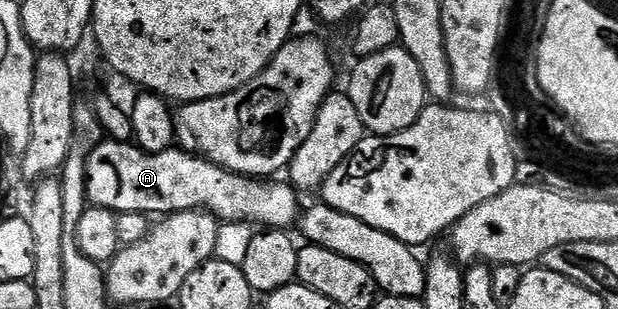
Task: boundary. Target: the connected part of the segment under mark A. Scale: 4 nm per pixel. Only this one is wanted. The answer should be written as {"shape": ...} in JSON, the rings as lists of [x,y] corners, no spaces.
{"shape":[[[104,139],[98,146],[95,147],[95,149],[92,151],[92,155],[88,159],[88,183],[86,184],[86,195],[89,201],[90,205],[98,205],[102,209],[110,209],[113,213],[119,214],[119,213],[144,213],[147,215],[153,215],[153,213],[158,213],[157,215],[169,215],[171,213],[183,213],[184,211],[188,209],[205,209],[207,213],[211,213],[213,217],[218,218],[219,222],[225,223],[228,221],[244,221],[247,222],[255,227],[265,227],[268,229],[285,229],[289,230],[291,228],[290,225],[297,226],[300,221],[300,208],[298,209],[298,197],[299,194],[296,192],[293,185],[289,183],[283,183],[283,185],[270,185],[274,183],[267,183],[265,180],[262,179],[255,179],[252,177],[243,177],[241,173],[229,173],[227,169],[221,169],[219,165],[214,165],[210,161],[206,160],[205,157],[197,156],[193,153],[186,152],[185,149],[181,147],[175,147],[172,149],[169,149],[168,151],[160,151],[159,153],[143,153],[141,149],[138,148],[137,145],[131,143],[130,141],[112,141],[109,139]]]}

